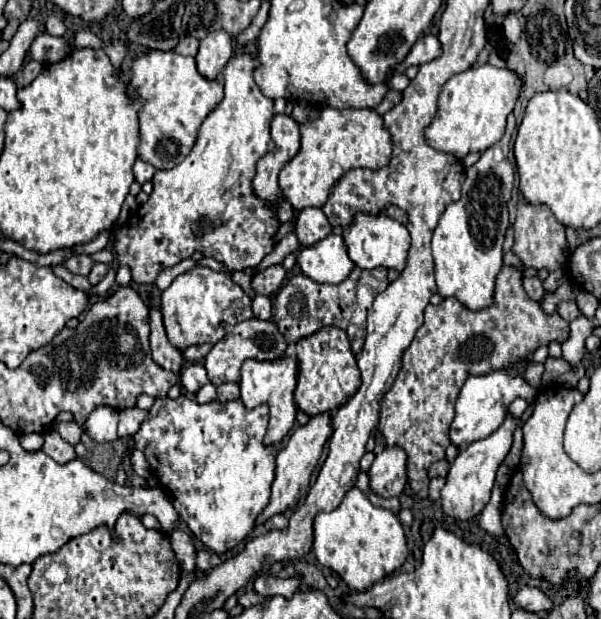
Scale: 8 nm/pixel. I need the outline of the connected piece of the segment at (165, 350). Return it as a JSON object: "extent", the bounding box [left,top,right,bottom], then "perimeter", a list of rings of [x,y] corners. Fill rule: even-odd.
{"extent":[150,306,184,372],"perimeter":[[[150,306],[150,346],[152,346],[152,358],[158,366],[162,366],[164,370],[170,372],[180,372],[182,364],[184,364],[184,356],[182,352],[170,344],[166,332],[164,332],[164,324],[162,324],[162,314],[156,306]]]}

